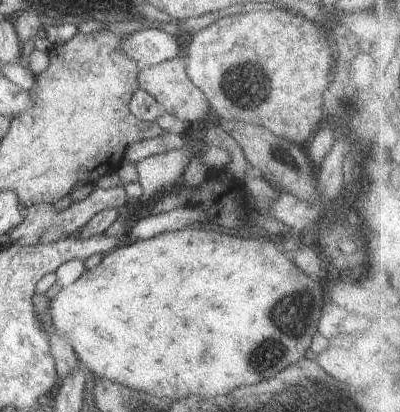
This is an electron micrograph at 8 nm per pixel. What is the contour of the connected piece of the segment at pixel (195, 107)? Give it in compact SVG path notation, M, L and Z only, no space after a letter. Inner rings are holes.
M183 56L162 61L161 63L141 68L138 77L139 88L150 93L162 107L163 111L183 120L189 127L195 121L209 119L209 102L205 94L190 80Z

